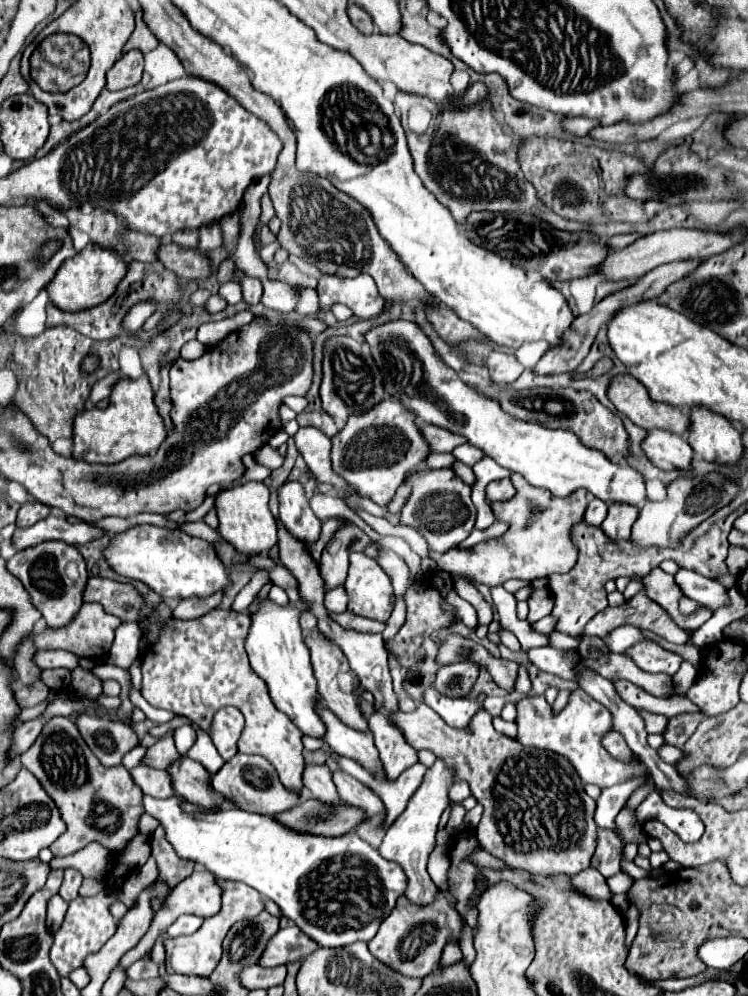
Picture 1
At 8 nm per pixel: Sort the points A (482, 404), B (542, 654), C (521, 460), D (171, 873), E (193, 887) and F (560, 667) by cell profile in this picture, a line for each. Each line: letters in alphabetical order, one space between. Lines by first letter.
A C
B F
D
E

